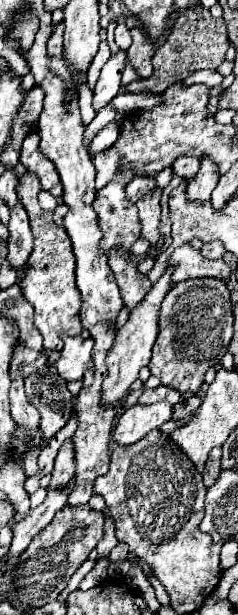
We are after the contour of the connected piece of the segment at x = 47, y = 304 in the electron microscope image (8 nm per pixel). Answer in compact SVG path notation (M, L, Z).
M26 174L20 178L18 196L30 216L30 228L34 234L34 250L28 258L28 272L22 278L22 294L34 306L34 326L44 336L44 348L60 352L66 336L78 336L82 332L80 324L80 308L82 300L76 286L75 256L72 244L64 228L58 228L52 222L52 212L46 212L38 204L38 192L42 190L36 174Z

